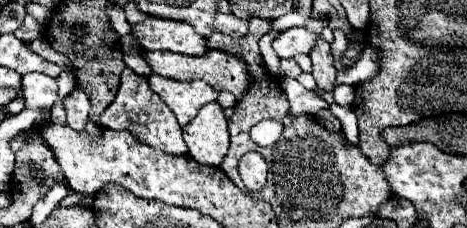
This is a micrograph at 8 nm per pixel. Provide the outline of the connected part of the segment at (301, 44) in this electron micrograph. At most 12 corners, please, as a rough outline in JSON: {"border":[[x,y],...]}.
{"border":[[290,27],[274,39],[280,59],[310,53],[312,33]]}

